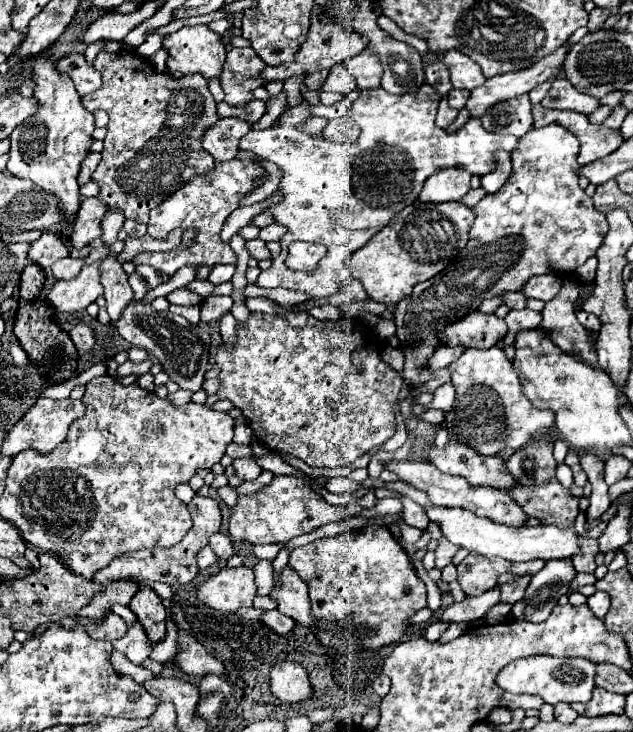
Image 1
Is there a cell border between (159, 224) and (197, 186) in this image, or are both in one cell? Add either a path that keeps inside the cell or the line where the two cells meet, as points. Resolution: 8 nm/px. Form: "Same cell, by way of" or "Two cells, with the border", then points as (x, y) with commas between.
Same cell, by way of (171, 222)

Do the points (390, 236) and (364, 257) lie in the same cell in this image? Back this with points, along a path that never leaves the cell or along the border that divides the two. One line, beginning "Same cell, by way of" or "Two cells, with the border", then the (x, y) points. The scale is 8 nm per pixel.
Same cell, by way of (380, 244)

